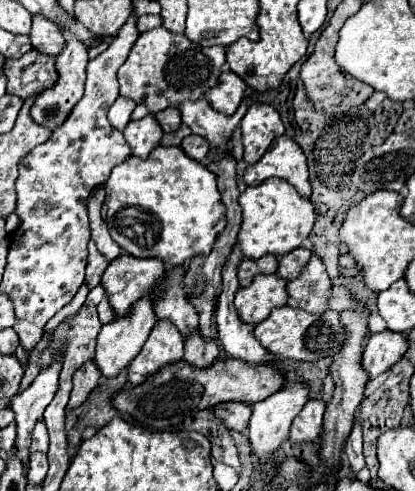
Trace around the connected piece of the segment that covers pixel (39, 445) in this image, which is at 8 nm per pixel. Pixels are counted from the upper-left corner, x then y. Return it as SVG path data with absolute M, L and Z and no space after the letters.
M41 422L35 424L35 430L33 430L33 442L31 442L31 452L47 452L49 448L49 434L47 434L47 428Z

